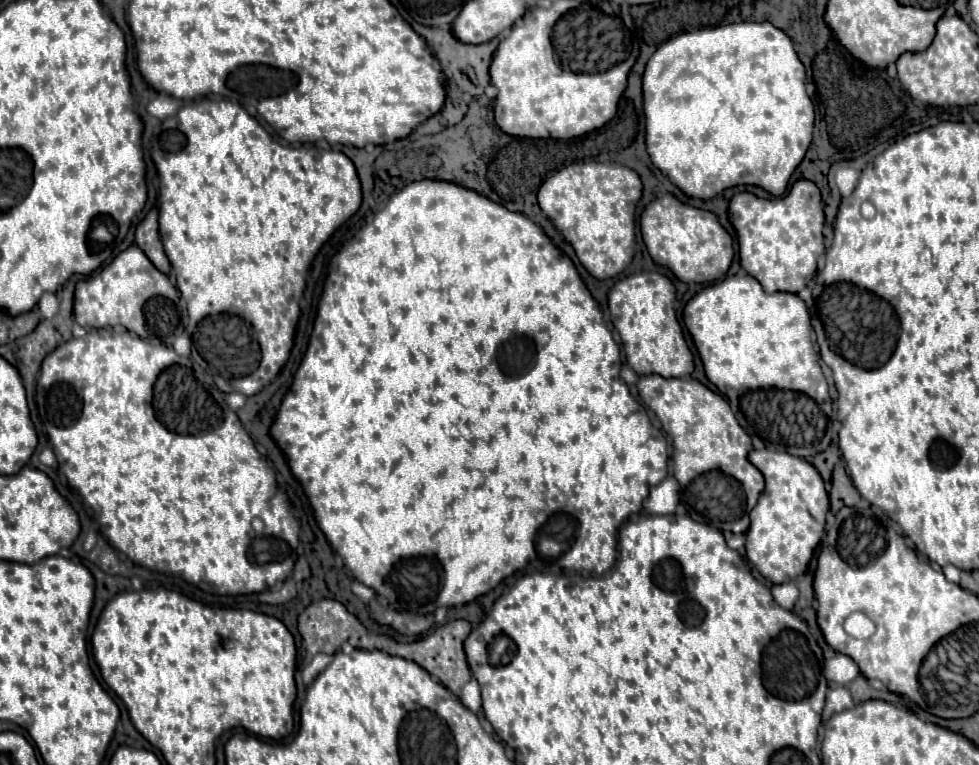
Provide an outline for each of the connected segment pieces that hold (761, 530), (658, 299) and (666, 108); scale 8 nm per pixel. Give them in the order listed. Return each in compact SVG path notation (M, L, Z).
M769 447L750 451L748 461L764 475L766 489L762 491L756 507L750 511L746 559L772 585L794 581L806 571L812 553L824 535L828 493L822 477L810 463L796 459L786 451L772 451Z
M638 273L620 279L608 293L610 321L620 333L628 367L638 375L686 377L694 371L692 353L684 341L672 307L674 285L660 273Z
M734 23L734 25L722 25L714 29L698 29L692 33L682 33L670 41L666 41L662 47L654 51L654 55L648 59L644 75L642 75L642 99L644 99L644 117L646 117L646 149L650 155L650 161L656 169L660 169L684 195L692 199L712 199L724 189L736 187L736 185L756 185L768 191L774 197L782 197L788 185L788 179L792 171L802 161L810 141L812 141L812 129L814 129L814 105L810 97L806 95L806 83L804 83L804 65L800 63L792 41L788 35L770 23Z

